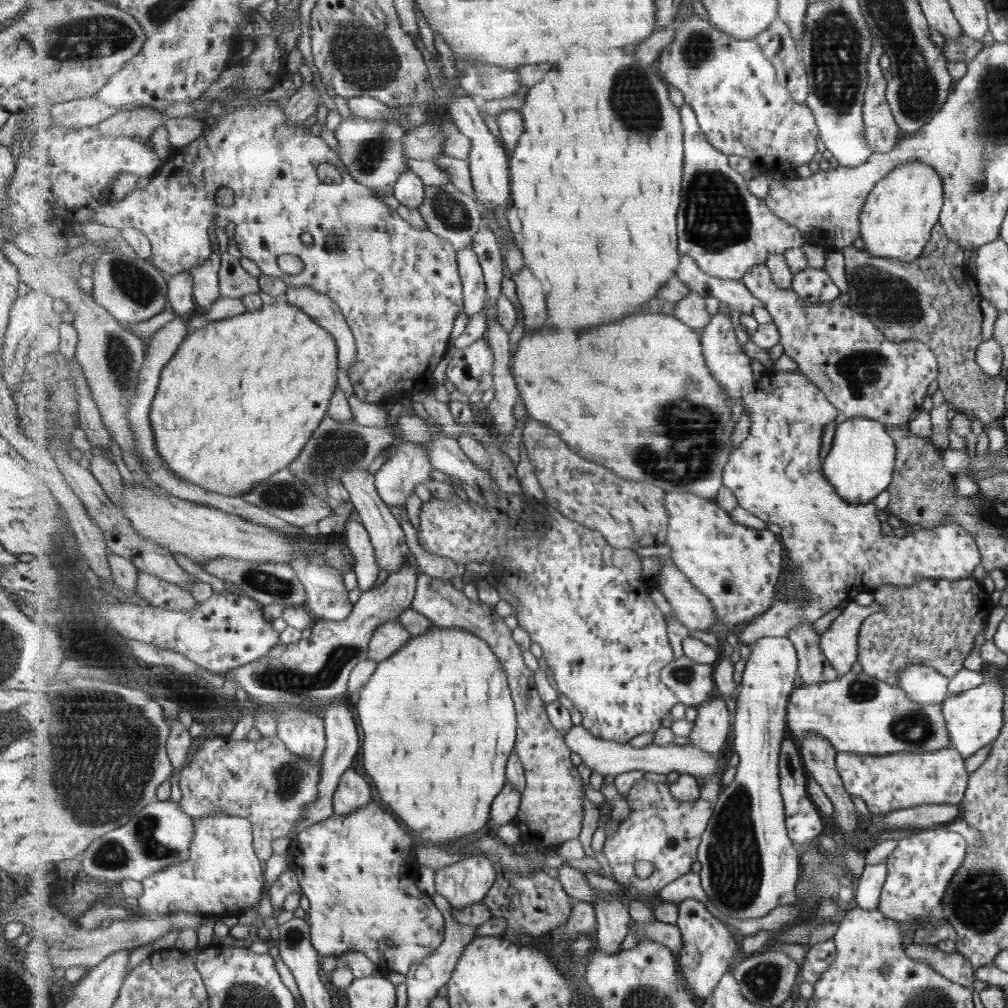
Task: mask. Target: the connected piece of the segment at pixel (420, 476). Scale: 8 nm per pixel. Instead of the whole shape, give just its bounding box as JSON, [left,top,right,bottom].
[376,441,433,508]

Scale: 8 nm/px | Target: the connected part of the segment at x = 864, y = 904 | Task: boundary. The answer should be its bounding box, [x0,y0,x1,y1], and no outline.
[854,860,886,910]

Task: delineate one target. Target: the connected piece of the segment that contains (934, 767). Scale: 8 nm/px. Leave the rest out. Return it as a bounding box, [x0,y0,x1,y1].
[836,747,969,815]

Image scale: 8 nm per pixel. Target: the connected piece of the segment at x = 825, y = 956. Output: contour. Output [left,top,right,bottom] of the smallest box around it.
[801,939,838,984]

